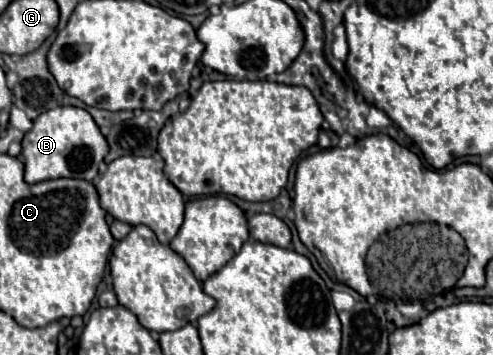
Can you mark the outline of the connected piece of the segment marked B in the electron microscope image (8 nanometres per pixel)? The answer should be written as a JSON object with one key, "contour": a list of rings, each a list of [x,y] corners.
{"contour":[[[55,107],[41,113],[31,131],[25,133],[21,141],[21,155],[25,163],[25,181],[29,185],[59,179],[59,177],[77,177],[85,181],[93,181],[99,173],[99,165],[109,153],[109,145],[95,125],[93,117],[79,107]]]}

